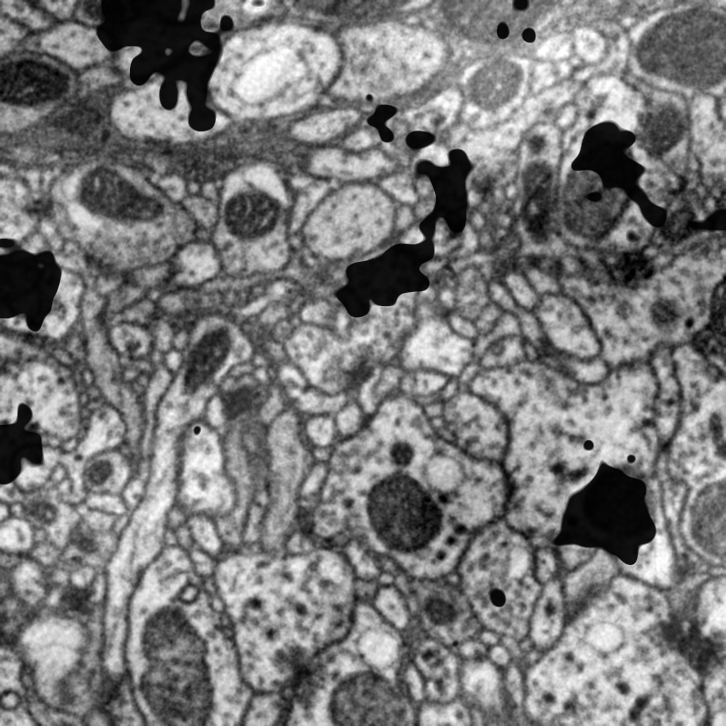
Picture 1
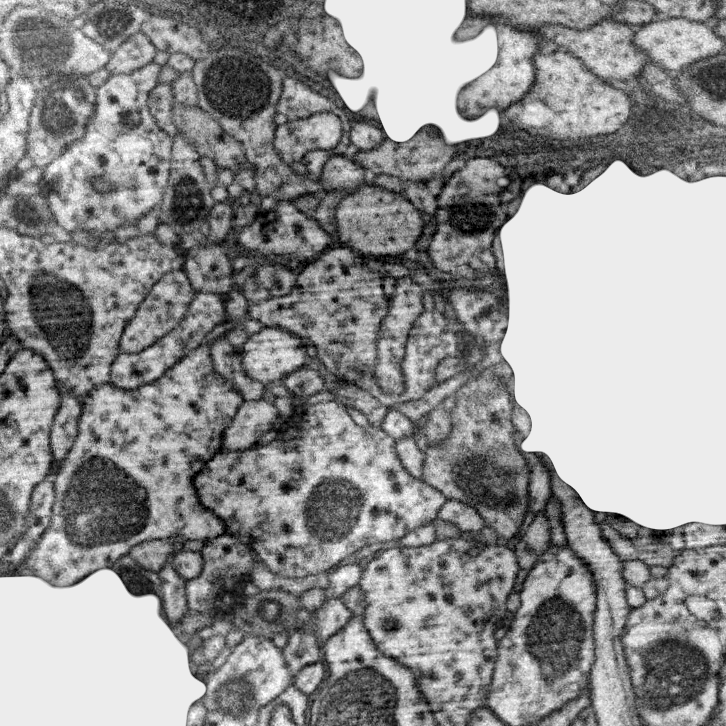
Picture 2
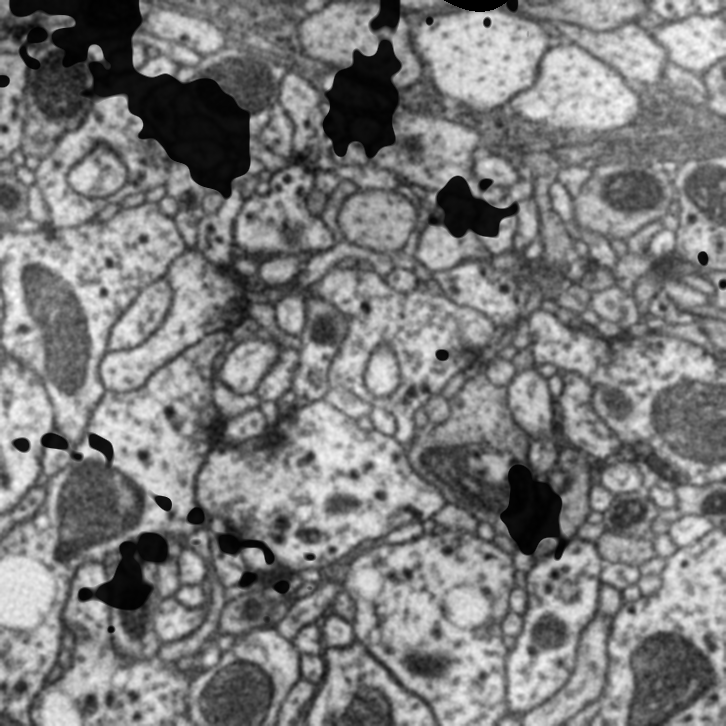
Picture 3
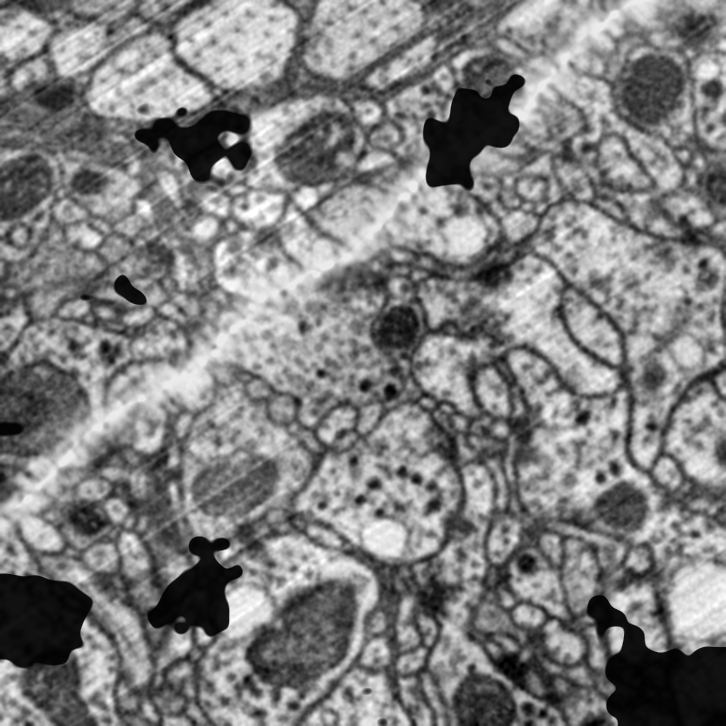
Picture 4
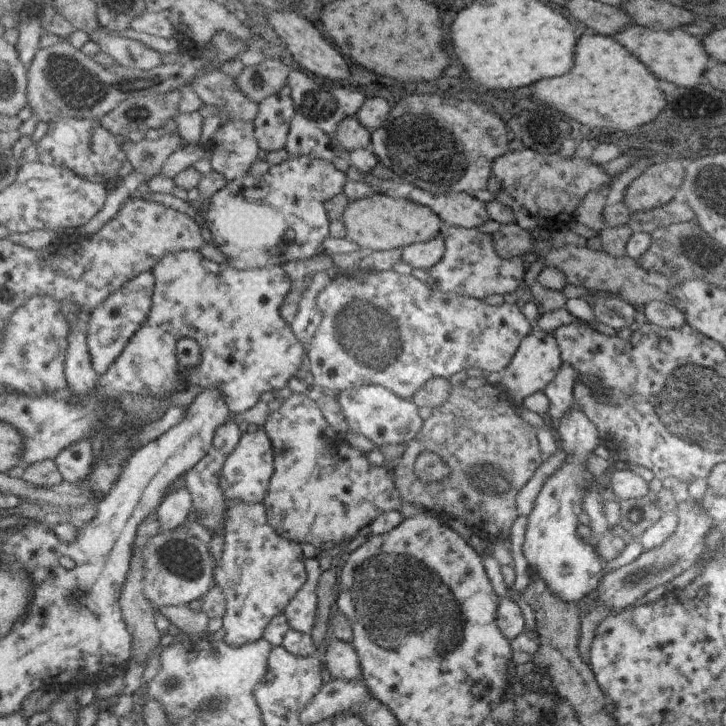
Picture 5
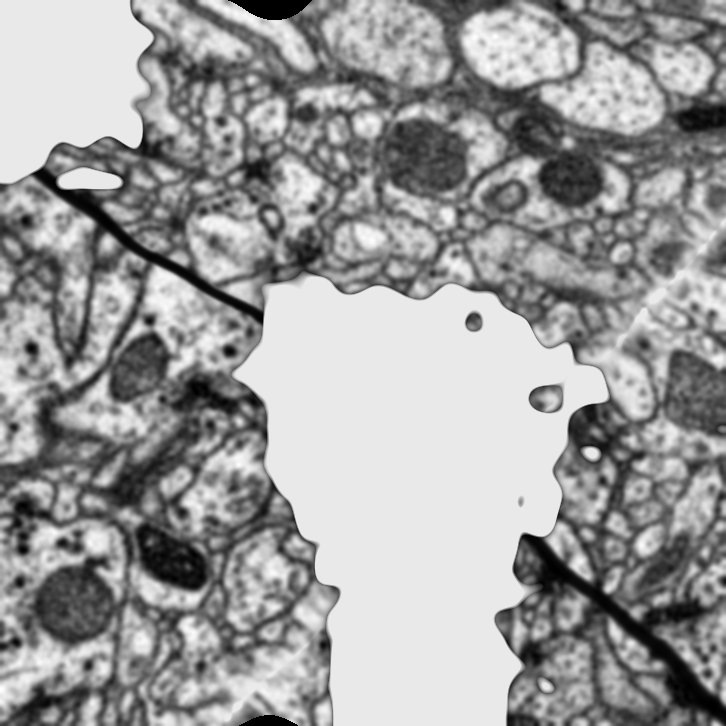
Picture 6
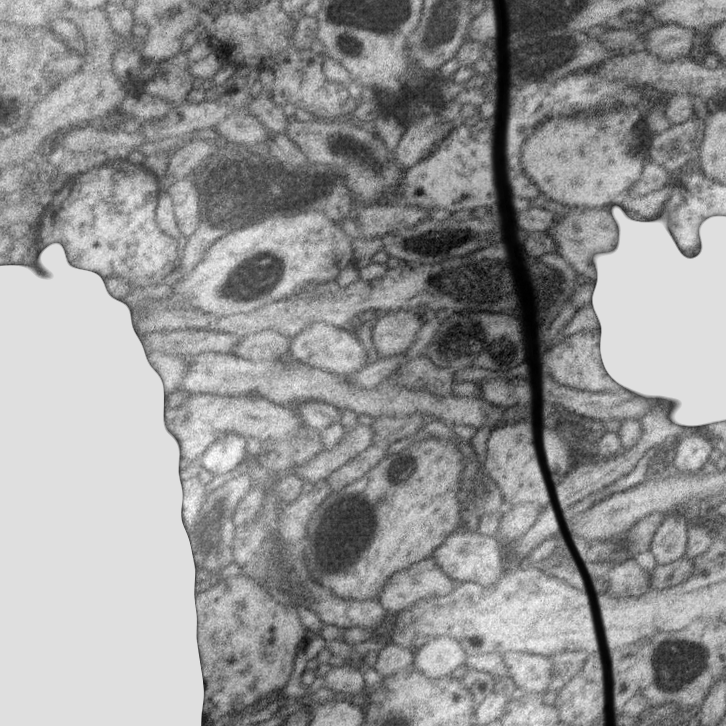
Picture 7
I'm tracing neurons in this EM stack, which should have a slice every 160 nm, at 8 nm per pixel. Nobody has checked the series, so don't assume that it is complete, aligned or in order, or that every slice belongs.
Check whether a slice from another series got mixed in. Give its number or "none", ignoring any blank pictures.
7

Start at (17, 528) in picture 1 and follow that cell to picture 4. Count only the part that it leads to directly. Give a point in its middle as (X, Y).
(41, 538)

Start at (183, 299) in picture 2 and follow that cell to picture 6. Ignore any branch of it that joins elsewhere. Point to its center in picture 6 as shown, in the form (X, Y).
(4, 419)

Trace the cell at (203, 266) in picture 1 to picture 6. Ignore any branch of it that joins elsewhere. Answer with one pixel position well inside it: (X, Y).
(443, 217)

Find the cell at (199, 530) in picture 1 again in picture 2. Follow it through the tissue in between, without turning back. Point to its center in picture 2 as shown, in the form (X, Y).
(540, 493)

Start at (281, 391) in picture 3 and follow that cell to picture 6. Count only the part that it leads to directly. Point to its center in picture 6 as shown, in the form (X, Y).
(203, 328)

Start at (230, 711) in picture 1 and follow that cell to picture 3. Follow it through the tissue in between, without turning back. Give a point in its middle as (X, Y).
(545, 653)

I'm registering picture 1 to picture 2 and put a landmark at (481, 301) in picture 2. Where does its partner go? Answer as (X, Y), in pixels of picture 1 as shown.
(244, 301)

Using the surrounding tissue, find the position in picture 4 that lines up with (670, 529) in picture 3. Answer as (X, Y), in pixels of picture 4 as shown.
(46, 535)

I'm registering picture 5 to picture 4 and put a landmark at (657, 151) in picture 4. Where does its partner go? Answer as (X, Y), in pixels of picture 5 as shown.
(59, 144)

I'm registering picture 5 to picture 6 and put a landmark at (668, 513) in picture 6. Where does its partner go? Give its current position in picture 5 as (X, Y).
(667, 513)

